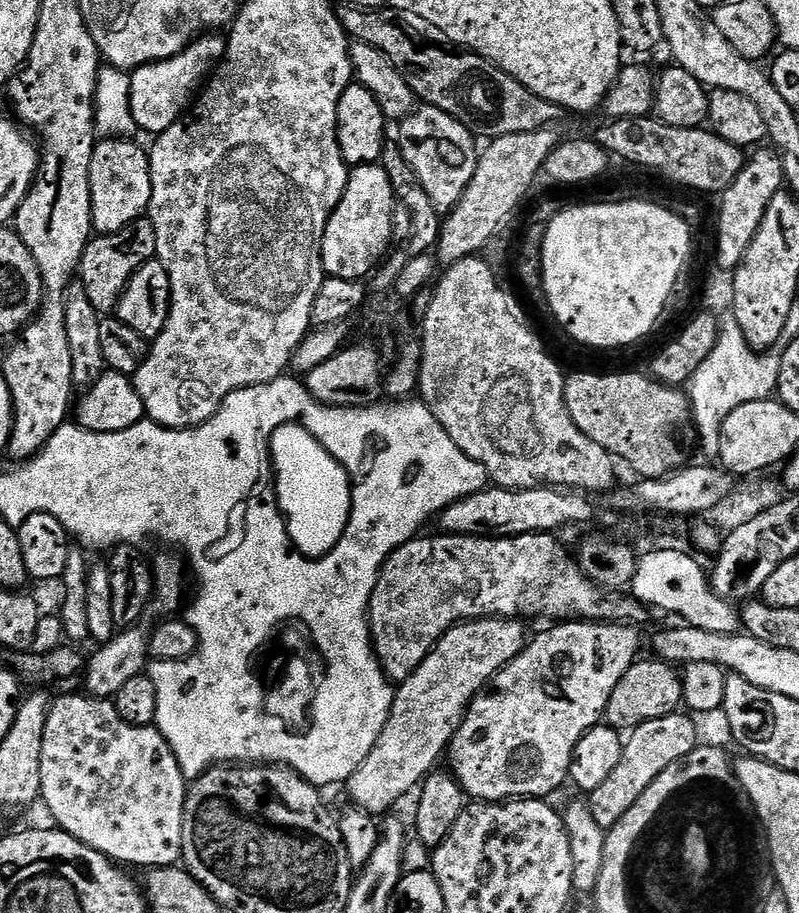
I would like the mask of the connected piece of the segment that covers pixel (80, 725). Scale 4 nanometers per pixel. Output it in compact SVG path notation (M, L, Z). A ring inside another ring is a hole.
M81 694L64 696L61 700L53 699L42 738L42 766L46 770L68 768L69 774L76 779L60 780L56 784L60 792L45 791L42 796L42 804L48 807L49 814L63 831L120 866L137 864L141 870L147 870L171 868L181 863L184 854L184 807L190 784L184 779L178 758L174 758L159 728L139 728L126 722L122 714L118 714L115 703L108 698ZM88 775L92 775L92 780L80 780Z

